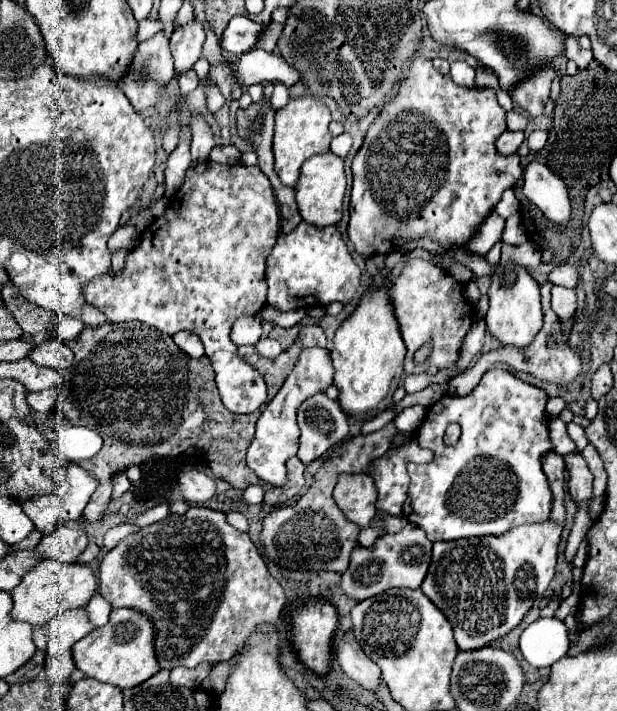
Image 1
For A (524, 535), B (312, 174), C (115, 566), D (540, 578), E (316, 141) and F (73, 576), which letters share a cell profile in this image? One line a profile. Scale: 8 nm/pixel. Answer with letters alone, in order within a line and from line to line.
A D
B
C
E
F

